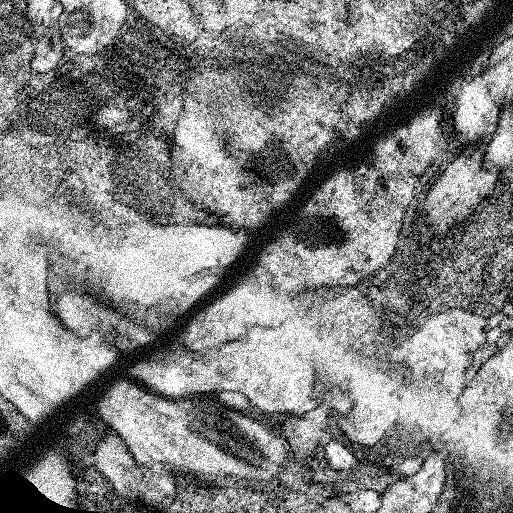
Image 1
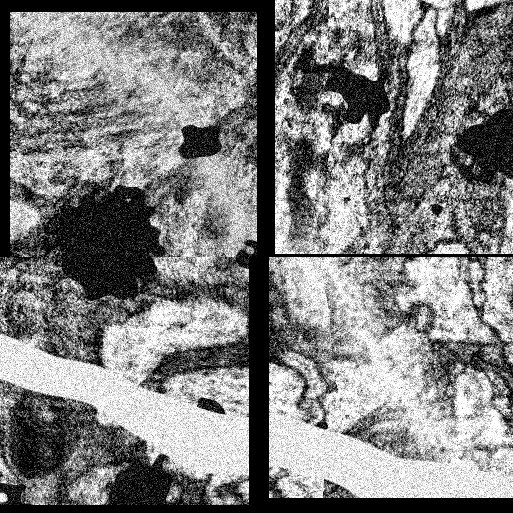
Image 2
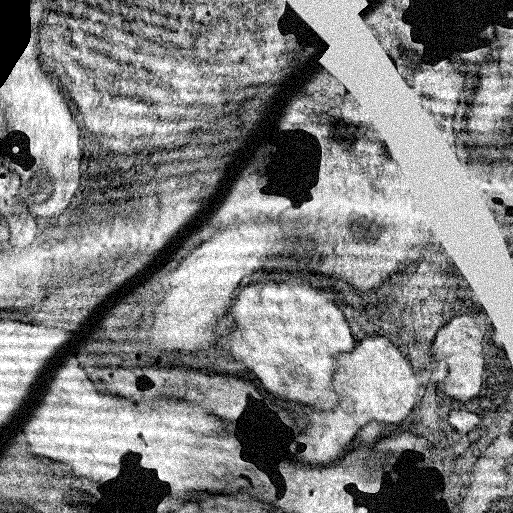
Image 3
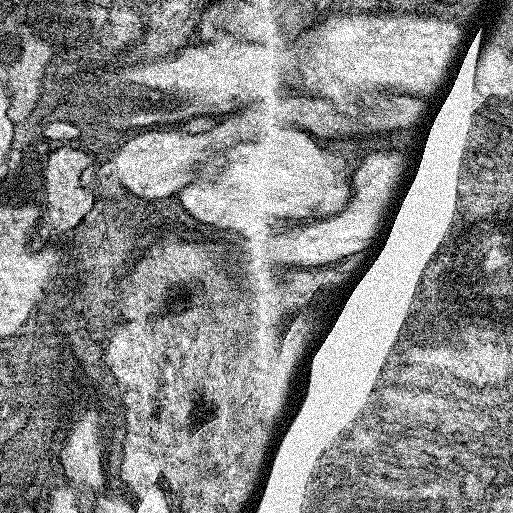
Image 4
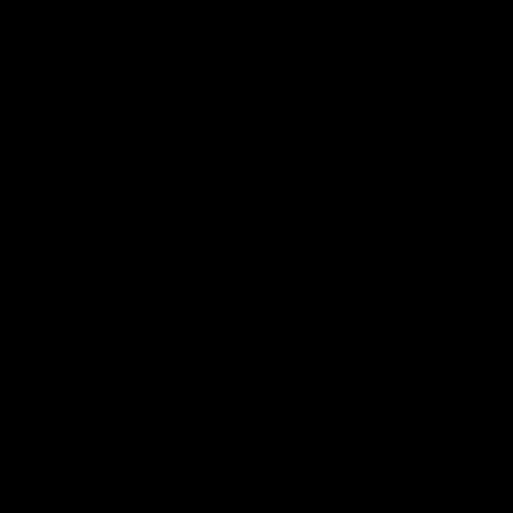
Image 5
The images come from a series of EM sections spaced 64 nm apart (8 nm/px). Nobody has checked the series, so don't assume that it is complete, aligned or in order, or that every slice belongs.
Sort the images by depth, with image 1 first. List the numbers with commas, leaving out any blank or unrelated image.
1, 3, 4, 2

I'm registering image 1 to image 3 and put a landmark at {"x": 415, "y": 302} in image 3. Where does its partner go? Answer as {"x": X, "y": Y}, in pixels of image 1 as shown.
{"x": 327, "y": 324}

